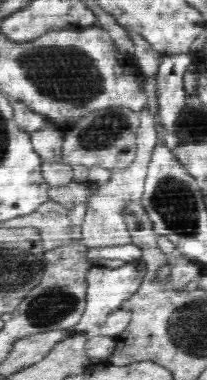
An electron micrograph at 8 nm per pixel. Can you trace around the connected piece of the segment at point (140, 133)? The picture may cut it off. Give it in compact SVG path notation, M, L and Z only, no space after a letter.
M148 105L140 111L139 128L137 131L137 154L134 162L127 165L124 172L114 171L110 184L100 186L98 192L92 190L90 198L86 200L87 213L84 222L81 225L81 240L88 248L104 248L106 246L125 246L131 244L126 222L123 220L124 206L128 202L140 200L142 198L142 190L144 190L144 180L146 180L146 170L152 158L152 152L158 144L158 133L154 127L154 119L150 115Z

